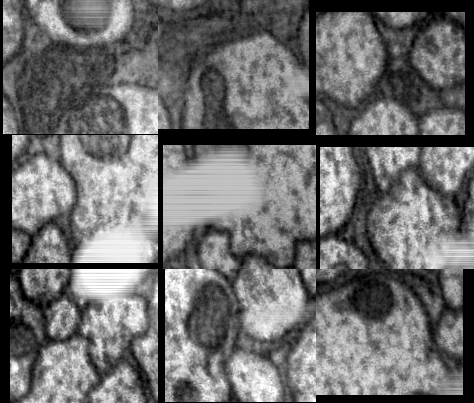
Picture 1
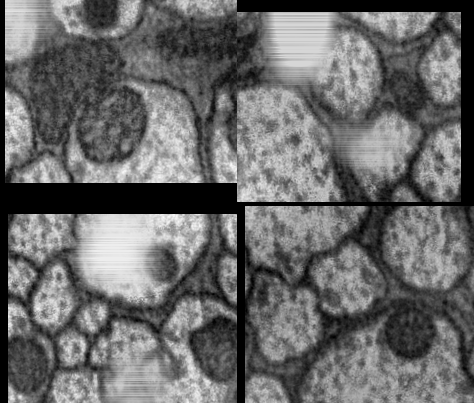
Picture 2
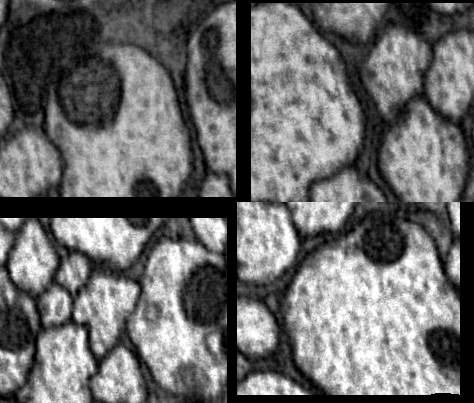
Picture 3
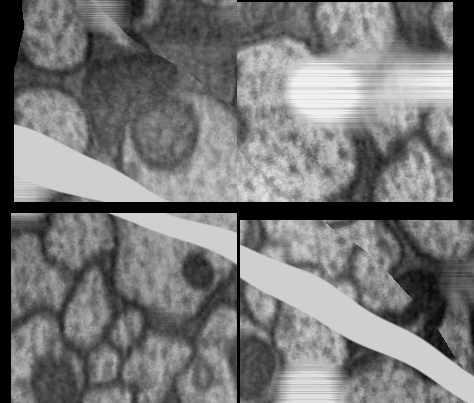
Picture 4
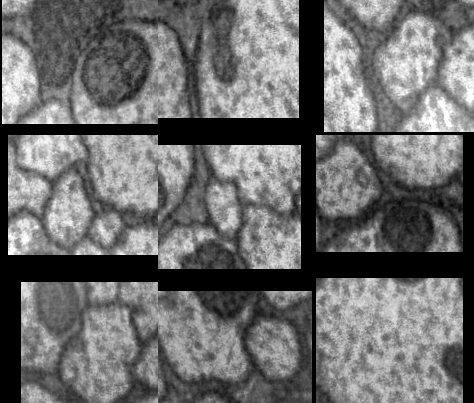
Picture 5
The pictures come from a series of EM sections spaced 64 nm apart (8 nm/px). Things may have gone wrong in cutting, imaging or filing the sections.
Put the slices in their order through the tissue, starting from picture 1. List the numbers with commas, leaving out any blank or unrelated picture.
1, 3, 4, 2, 5

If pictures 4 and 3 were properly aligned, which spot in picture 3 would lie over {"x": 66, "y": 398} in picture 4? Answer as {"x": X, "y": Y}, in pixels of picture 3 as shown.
{"x": 22, "y": 336}

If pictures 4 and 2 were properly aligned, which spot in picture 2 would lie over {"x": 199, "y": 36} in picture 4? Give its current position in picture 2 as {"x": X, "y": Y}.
{"x": 175, "y": 50}

